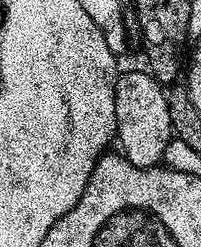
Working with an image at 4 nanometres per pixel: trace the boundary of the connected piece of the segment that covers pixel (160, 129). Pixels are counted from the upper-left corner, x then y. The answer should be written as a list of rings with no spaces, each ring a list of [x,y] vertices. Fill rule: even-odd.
[[[144,69],[120,73],[115,82],[114,116],[117,144],[123,156],[137,167],[160,165],[164,150],[173,139],[164,85]]]

